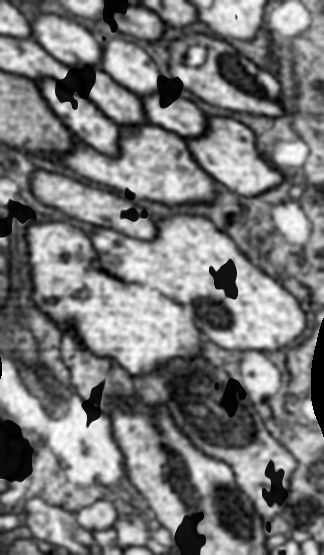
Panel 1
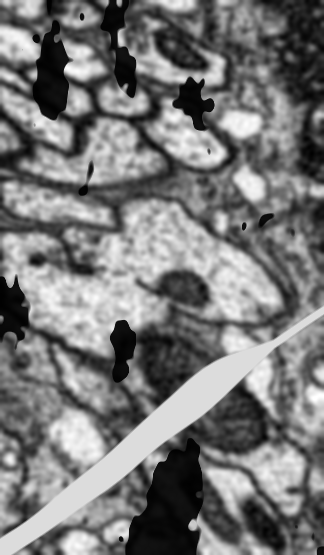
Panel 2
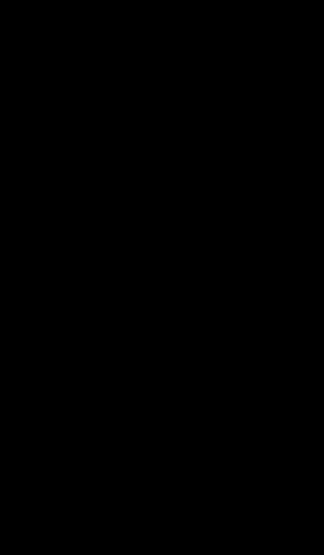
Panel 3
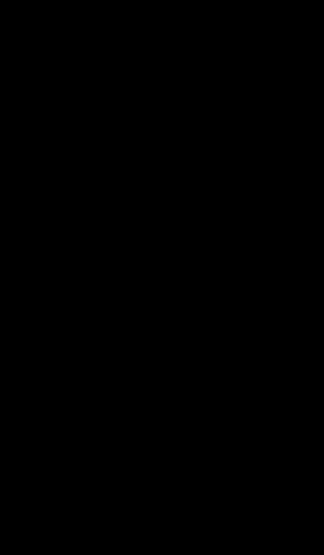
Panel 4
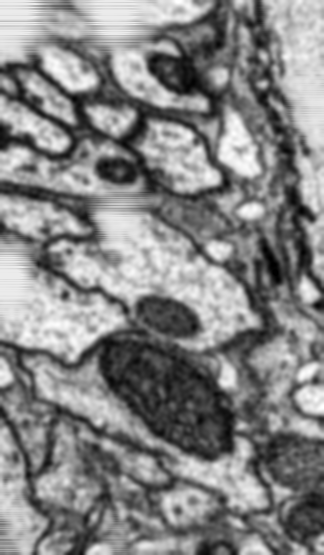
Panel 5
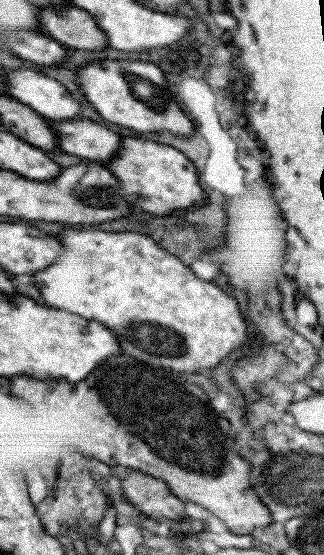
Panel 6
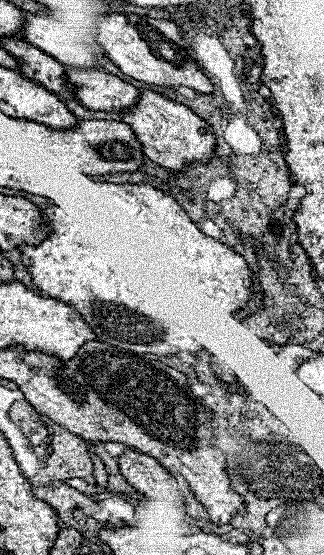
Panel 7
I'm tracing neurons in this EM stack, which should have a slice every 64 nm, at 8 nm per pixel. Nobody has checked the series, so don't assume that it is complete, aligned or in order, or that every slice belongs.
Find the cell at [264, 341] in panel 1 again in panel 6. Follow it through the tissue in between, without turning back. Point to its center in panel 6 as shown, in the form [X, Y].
[164, 314]

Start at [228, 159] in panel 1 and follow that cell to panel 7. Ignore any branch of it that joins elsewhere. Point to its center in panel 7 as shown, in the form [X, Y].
[172, 135]

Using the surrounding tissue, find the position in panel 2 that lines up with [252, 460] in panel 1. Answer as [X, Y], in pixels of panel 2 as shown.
[270, 463]

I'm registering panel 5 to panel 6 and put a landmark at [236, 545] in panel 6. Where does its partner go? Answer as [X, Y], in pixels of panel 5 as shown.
[228, 522]

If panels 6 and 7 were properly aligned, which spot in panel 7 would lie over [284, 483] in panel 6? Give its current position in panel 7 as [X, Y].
[267, 475]

